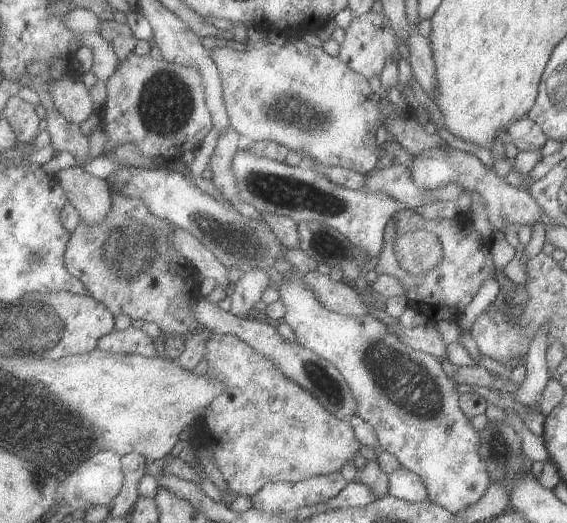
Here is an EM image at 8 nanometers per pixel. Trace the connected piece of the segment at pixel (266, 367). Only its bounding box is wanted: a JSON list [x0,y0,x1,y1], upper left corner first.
[198,332,362,498]

